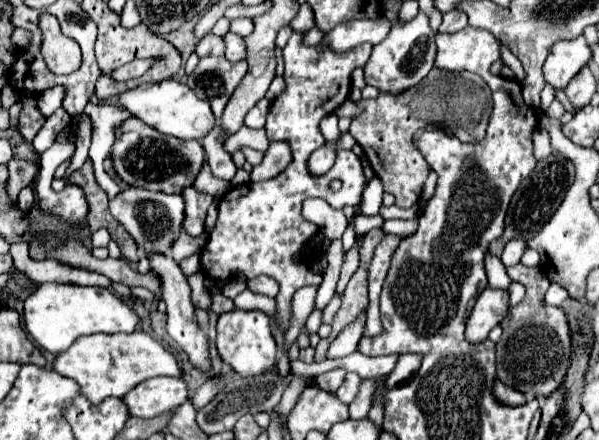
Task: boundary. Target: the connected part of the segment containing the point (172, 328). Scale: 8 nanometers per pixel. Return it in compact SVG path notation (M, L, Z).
M147 256L151 262L151 270L159 272L159 278L163 280L163 300L167 304L167 332L169 336L187 352L191 364L201 370L201 372L211 372L211 360L209 360L209 338L205 334L205 330L197 324L197 316L195 316L195 306L191 302L191 288L187 284L187 278L183 276L179 264L173 262L173 258L167 256Z

